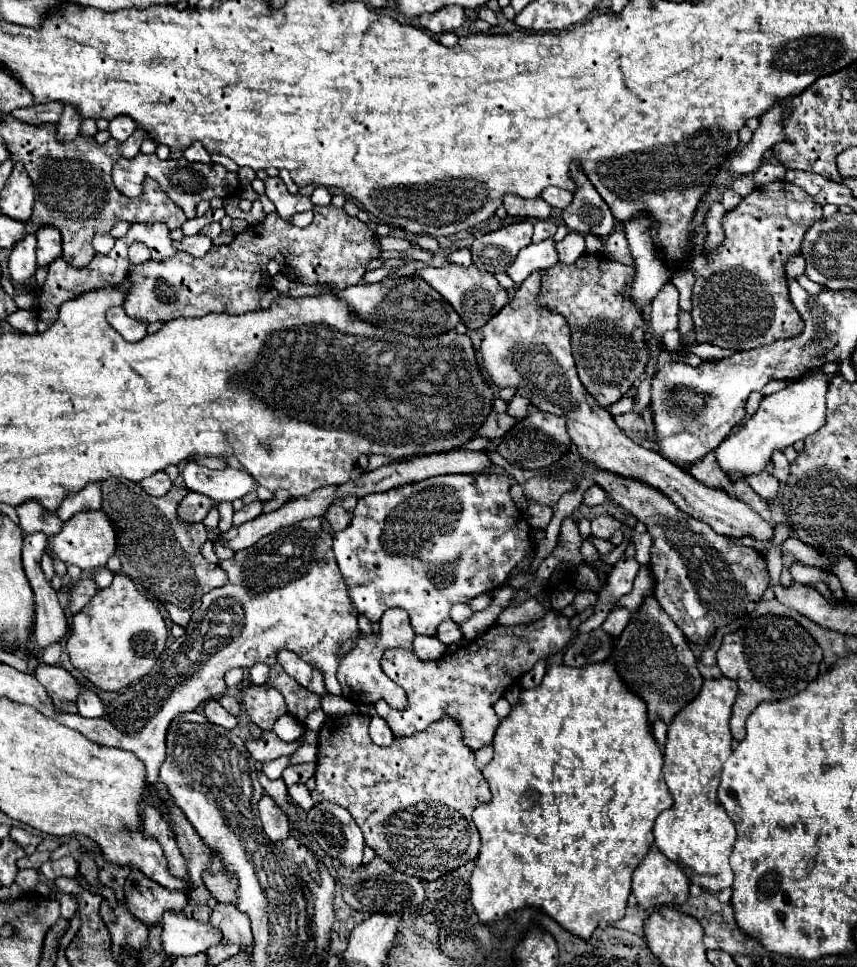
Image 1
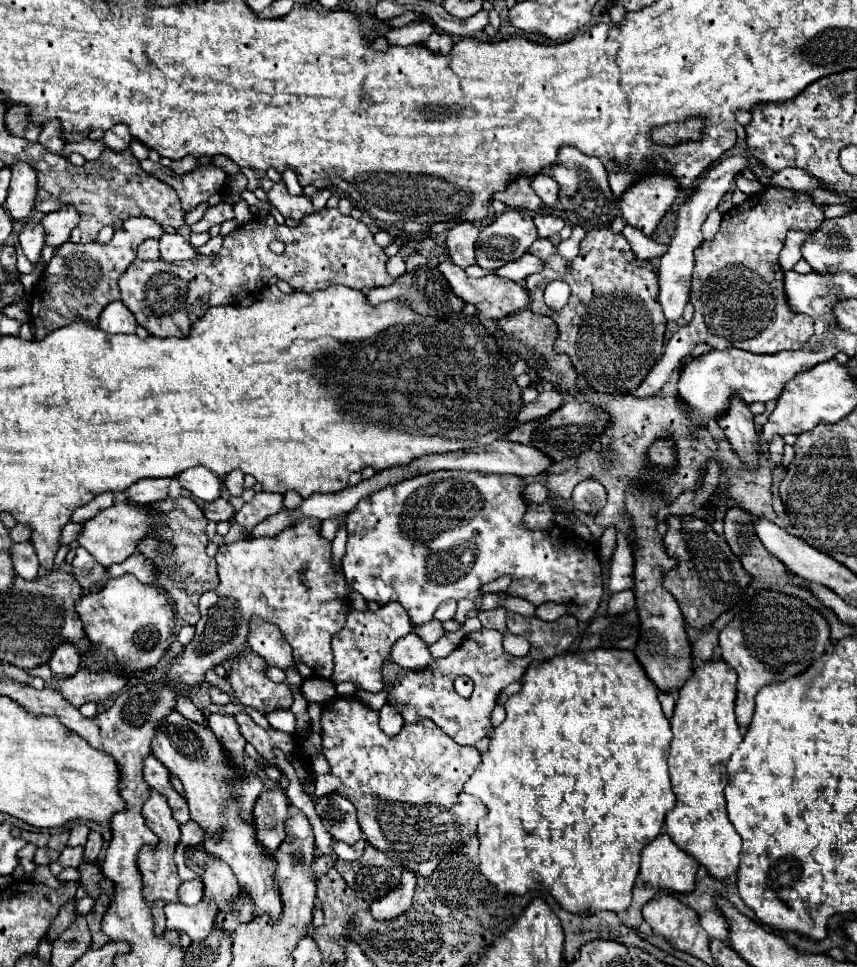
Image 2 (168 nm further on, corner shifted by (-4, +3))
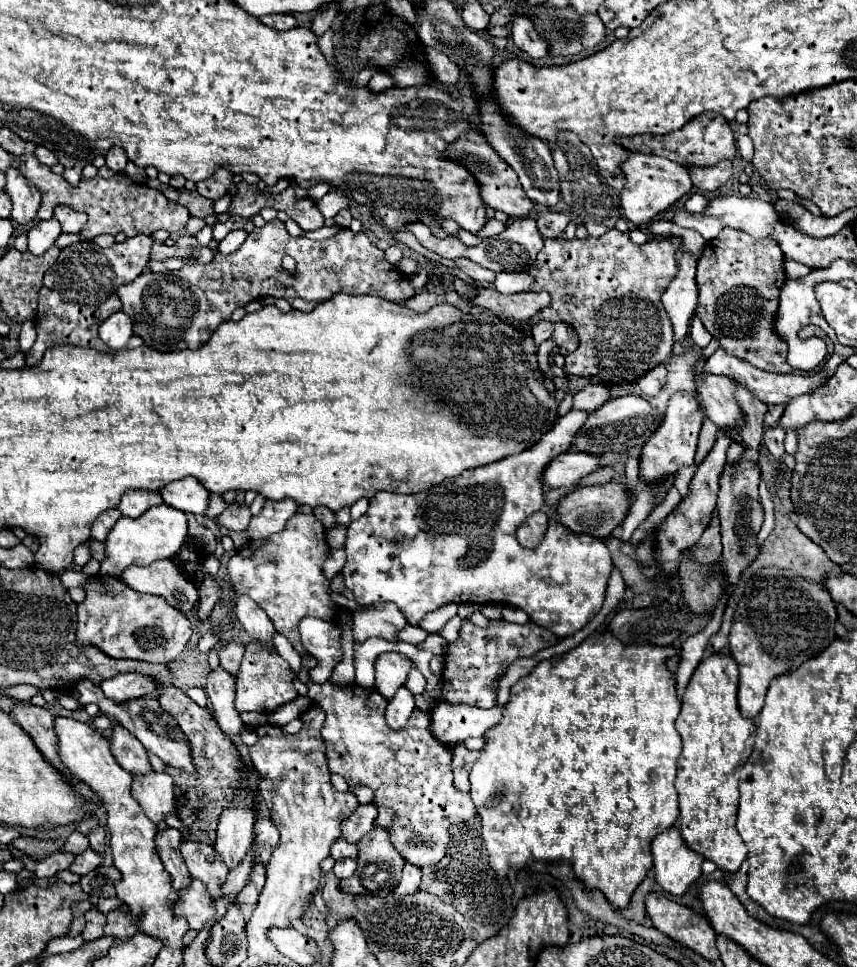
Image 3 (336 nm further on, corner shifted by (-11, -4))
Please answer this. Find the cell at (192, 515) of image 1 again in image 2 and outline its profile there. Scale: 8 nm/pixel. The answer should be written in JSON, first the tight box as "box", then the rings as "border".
{"box":[204,498,234,522],"border":[[[218,498],[214,502],[206,502],[204,504],[204,516],[212,522],[224,522],[224,520],[232,520],[234,518],[234,508],[228,500]]]}

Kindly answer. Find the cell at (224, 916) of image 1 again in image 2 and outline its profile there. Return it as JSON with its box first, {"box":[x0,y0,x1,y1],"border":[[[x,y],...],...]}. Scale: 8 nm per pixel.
{"box":[186,846,240,908],"border":[[[194,846],[186,848],[186,858],[202,868],[200,878],[204,884],[204,898],[214,900],[218,908],[228,908],[238,904],[234,900],[240,892],[240,886],[232,868],[228,868],[228,864],[224,864],[218,858],[210,858],[202,850],[194,850]]]}

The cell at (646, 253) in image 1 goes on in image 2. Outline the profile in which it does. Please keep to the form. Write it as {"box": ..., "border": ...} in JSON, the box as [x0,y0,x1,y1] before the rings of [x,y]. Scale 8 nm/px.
{"box":[620,172,680,236],"border":[[[654,172],[646,178],[636,180],[620,198],[622,218],[642,230],[646,236],[652,236],[658,222],[672,206],[676,196],[680,194],[680,184],[676,178],[666,172]]]}

